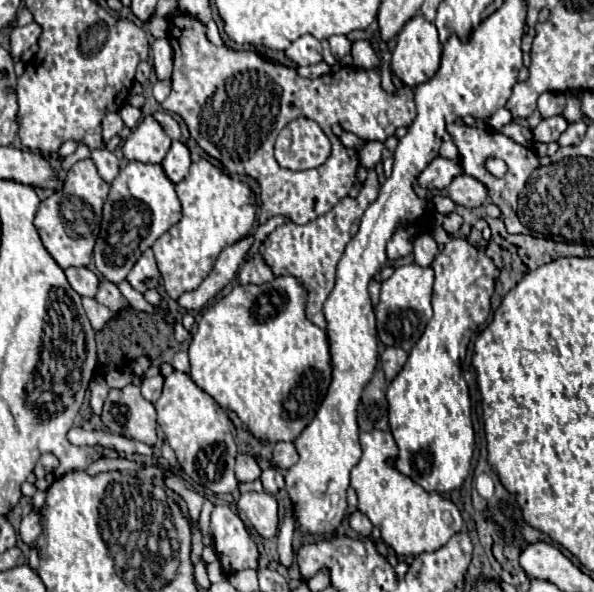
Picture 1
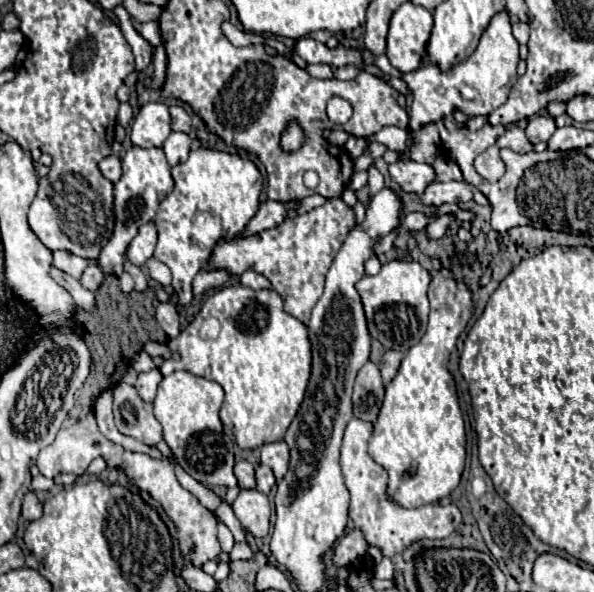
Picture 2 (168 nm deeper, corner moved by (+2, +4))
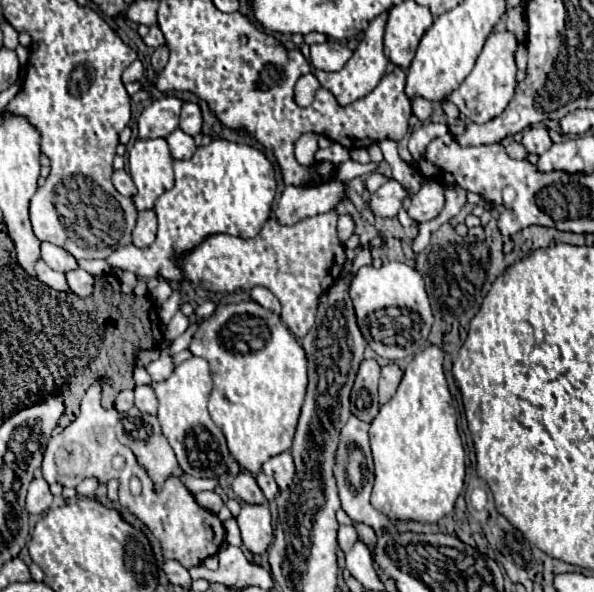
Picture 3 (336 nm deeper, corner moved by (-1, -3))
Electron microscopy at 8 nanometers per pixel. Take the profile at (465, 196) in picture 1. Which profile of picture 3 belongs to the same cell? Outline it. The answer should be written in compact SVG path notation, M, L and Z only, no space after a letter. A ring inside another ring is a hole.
M427 183L421 187L419 193L411 195L411 207L409 207L409 217L423 223L435 219L445 205L445 195L443 189L437 183Z

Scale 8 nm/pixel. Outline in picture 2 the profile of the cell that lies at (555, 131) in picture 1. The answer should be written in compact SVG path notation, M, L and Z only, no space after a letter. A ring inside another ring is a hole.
M532 116L526 126L526 136L530 142L546 142L554 134L554 130L556 130L556 126L554 126L552 118Z

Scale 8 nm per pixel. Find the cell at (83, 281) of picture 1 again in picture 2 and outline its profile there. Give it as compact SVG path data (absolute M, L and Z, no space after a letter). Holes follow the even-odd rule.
M54 250L52 252L52 264L60 270L64 270L66 274L74 276L74 278L80 278L80 274L84 272L84 268L88 266L88 260L80 258L80 256L74 256L72 252L68 250Z

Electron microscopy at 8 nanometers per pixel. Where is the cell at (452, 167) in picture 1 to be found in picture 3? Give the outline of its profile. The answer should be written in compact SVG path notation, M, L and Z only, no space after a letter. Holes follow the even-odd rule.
M389 179L371 195L369 209L379 217L395 217L397 211L403 207L403 199L409 195L411 195L409 189L405 189L399 181Z

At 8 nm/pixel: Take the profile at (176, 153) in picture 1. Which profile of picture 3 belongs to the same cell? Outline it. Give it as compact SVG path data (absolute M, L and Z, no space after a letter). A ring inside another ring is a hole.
M175 129L169 137L167 137L167 143L169 143L169 149L171 149L171 155L173 159L191 159L193 153L195 153L195 141L191 135L183 133L181 129Z

